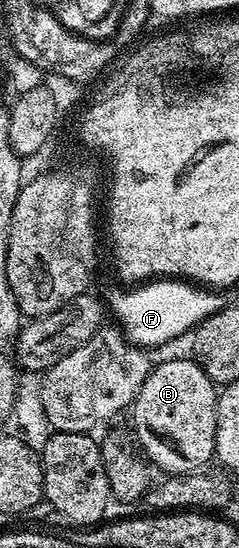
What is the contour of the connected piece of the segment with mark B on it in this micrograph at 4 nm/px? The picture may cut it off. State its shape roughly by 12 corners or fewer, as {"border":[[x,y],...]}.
{"border":[[190,357],[155,364],[130,416],[175,475],[216,450],[215,383]]}

